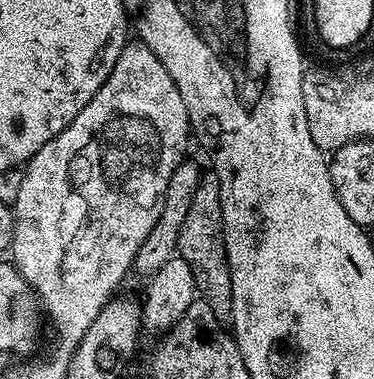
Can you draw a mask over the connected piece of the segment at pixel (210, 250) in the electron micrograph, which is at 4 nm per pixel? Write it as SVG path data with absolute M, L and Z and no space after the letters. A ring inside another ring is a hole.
M211 171L202 172L199 185L195 187L195 193L191 195L191 207L187 207L187 219L183 219L183 231L179 231L177 253L191 267L198 298L205 301L207 307L211 307L211 312L214 313L217 321L232 322L231 271L229 270L229 260L225 254L225 229L221 225L221 192L219 191L219 179Z

